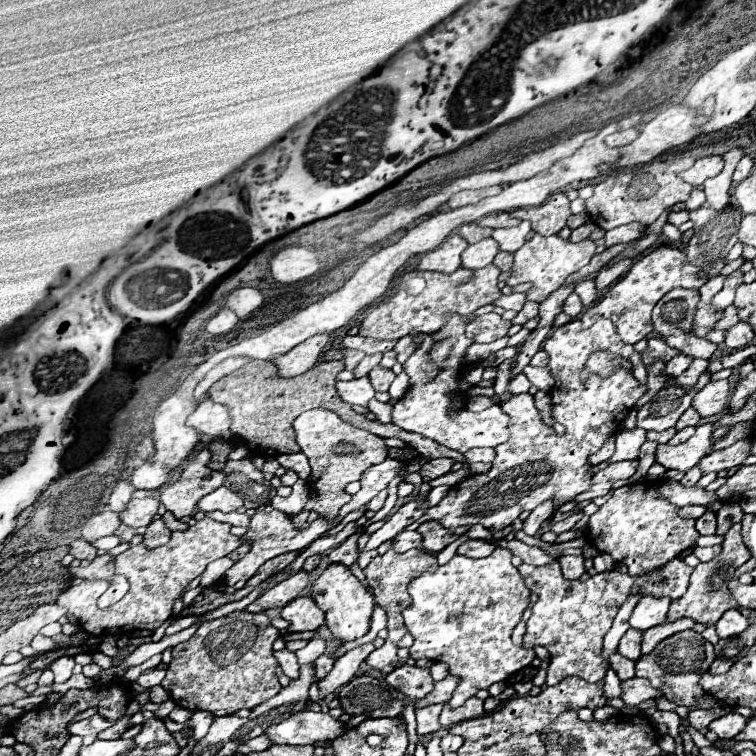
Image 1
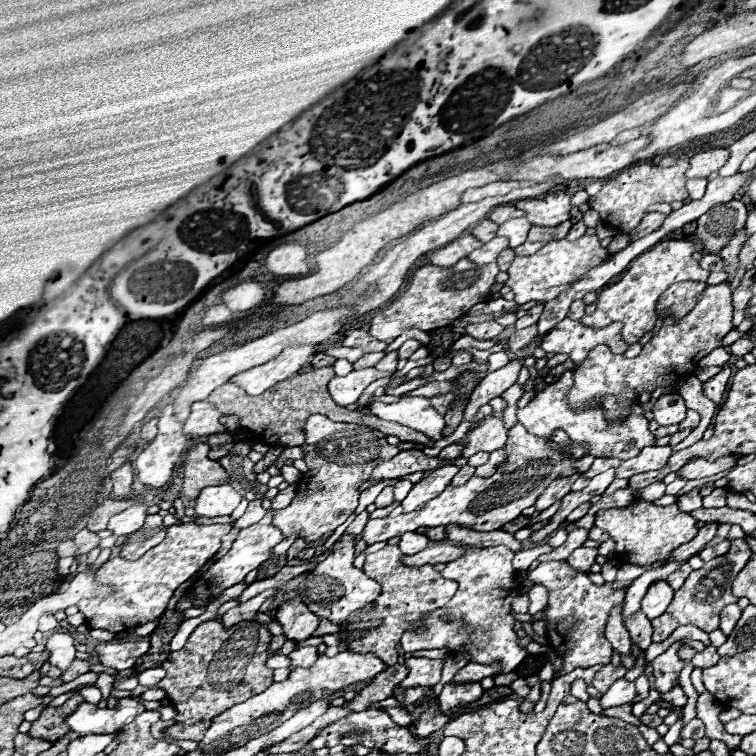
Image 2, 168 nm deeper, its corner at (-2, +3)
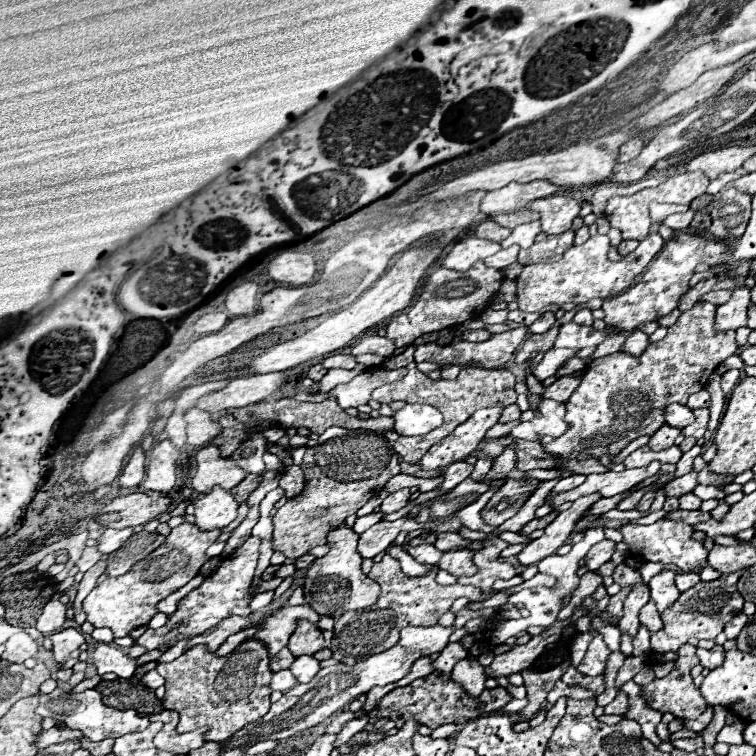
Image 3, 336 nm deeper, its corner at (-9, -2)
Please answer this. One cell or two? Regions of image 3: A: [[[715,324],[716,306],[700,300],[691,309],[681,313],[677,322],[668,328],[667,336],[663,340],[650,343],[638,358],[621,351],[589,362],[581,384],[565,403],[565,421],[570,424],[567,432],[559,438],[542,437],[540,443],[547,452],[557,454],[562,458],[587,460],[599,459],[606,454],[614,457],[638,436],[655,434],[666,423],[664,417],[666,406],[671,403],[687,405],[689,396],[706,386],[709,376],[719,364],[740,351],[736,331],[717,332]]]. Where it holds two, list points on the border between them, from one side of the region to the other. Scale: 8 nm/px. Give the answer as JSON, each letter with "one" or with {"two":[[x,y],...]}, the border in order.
{"A":"one"}

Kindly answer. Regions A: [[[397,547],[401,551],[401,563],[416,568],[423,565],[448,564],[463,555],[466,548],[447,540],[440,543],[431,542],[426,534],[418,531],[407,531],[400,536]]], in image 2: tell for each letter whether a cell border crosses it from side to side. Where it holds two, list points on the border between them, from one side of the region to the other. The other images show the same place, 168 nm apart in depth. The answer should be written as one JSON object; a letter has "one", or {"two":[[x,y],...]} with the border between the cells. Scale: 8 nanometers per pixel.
{"A":{"two":[[431,543],[413,554],[401,554]]}}

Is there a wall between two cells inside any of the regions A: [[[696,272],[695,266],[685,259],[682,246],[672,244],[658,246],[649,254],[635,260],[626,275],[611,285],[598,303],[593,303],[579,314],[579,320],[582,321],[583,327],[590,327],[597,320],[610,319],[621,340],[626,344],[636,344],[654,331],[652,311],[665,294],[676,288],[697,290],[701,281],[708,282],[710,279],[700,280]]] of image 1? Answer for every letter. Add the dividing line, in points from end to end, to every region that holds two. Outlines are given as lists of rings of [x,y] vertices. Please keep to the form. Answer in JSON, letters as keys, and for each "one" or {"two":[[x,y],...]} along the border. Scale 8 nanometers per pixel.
{"A":"one"}

